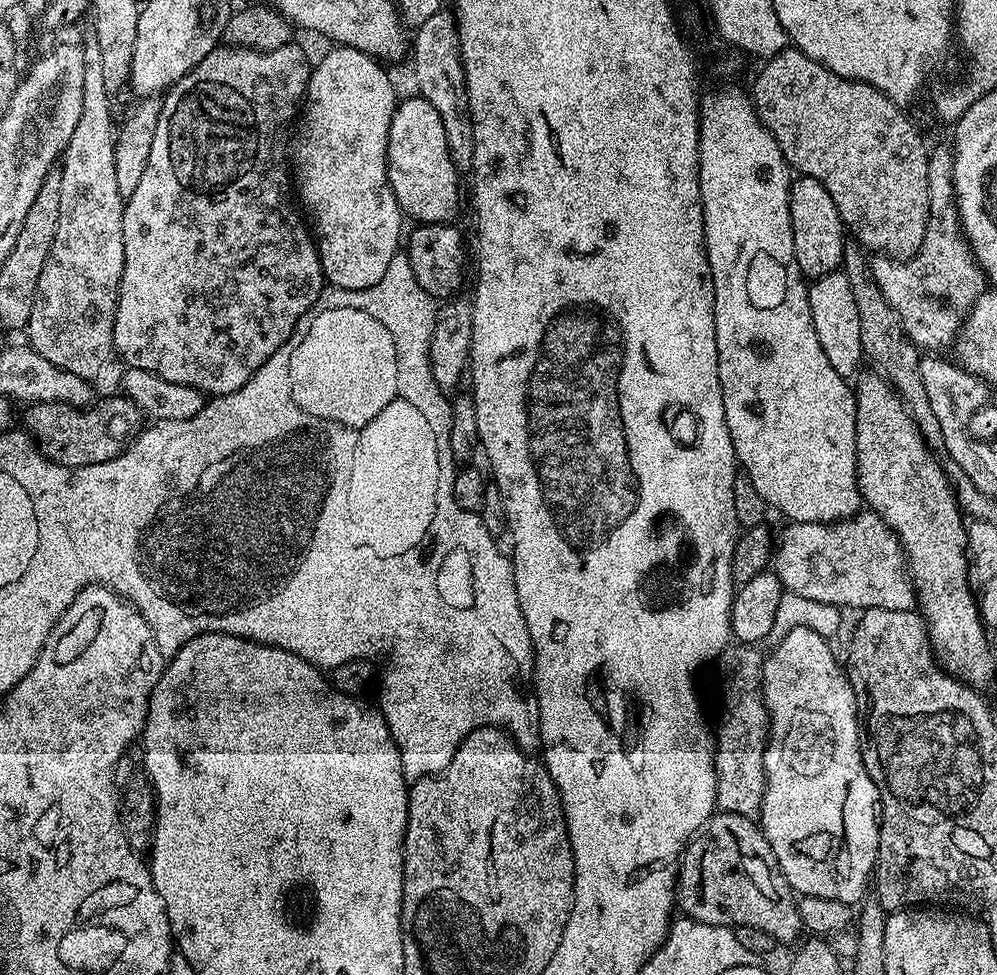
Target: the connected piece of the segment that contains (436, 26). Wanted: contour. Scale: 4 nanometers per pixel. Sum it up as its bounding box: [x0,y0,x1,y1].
[410,10,474,169]

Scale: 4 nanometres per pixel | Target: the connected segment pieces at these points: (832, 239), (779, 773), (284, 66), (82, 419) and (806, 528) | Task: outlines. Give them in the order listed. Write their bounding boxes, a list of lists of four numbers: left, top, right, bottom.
[[790,175,846,281],[758,626,880,906],[112,42,326,398],[24,394,144,468],[771,510,917,612]]

